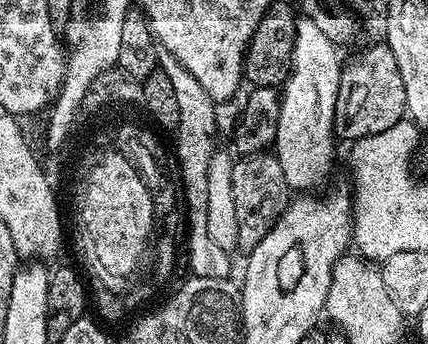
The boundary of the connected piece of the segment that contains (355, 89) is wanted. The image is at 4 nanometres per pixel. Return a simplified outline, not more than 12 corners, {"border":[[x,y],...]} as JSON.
{"border":[[387,42],[340,72],[335,134],[355,141],[406,115]]}

